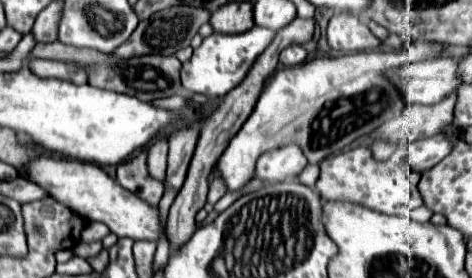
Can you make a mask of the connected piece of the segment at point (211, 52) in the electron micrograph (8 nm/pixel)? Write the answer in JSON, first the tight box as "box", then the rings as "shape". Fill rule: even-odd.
{"box":[181,25,275,99],"shape":[[[255,25],[251,31],[239,33],[239,35],[213,33],[209,37],[205,37],[203,43],[193,51],[191,59],[185,61],[181,67],[183,89],[189,93],[201,93],[209,99],[225,97],[231,89],[235,89],[245,79],[249,67],[263,53],[263,49],[271,43],[273,35],[275,35],[275,31]]]}

